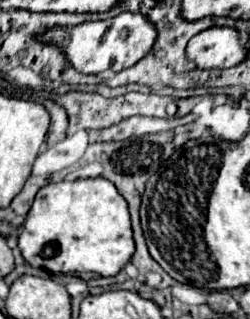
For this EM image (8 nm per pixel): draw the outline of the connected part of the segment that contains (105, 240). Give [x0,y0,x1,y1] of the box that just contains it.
[19,177,135,279]

